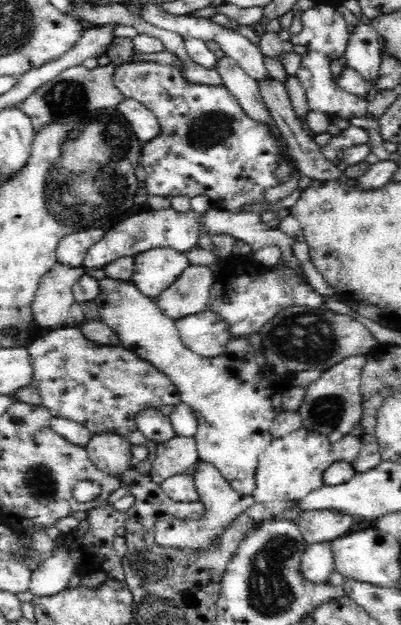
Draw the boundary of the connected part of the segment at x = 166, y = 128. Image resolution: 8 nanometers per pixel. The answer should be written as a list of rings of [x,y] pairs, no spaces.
[[[128,62],[119,66],[116,66],[115,72],[113,73],[113,80],[116,87],[123,93],[125,98],[132,98],[140,103],[143,103],[152,113],[154,113],[155,119],[158,120],[159,131],[154,138],[150,141],[142,143],[141,157],[139,159],[140,165],[142,165],[147,172],[145,178],[146,191],[150,195],[162,195],[162,197],[174,197],[174,195],[188,195],[188,197],[196,197],[197,195],[206,195],[212,201],[226,201],[226,207],[222,207],[223,210],[228,210],[230,213],[236,213],[240,211],[244,205],[250,205],[250,203],[264,203],[264,189],[268,187],[276,187],[278,181],[276,181],[276,174],[274,171],[278,169],[278,165],[287,159],[293,169],[296,169],[293,158],[289,154],[287,149],[287,143],[281,136],[276,136],[272,126],[262,122],[256,118],[252,118],[241,108],[240,102],[236,97],[224,87],[214,87],[214,85],[186,85],[184,77],[182,77],[182,69],[176,69],[176,67],[170,67],[170,65],[160,65],[160,63],[150,62]]]

